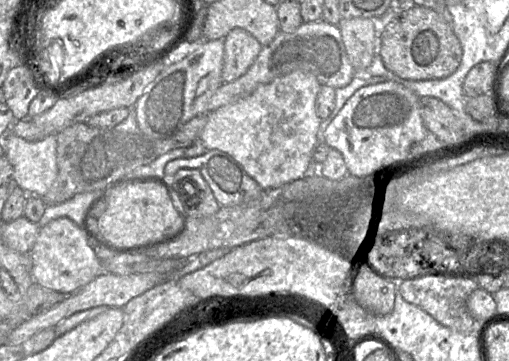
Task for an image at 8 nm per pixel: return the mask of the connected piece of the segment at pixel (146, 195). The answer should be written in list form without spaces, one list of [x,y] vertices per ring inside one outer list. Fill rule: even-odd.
[[[157,183],[128,184],[107,188],[104,196],[106,209],[97,219],[100,235],[119,247],[153,247],[181,233],[185,217],[173,205],[170,194]]]

